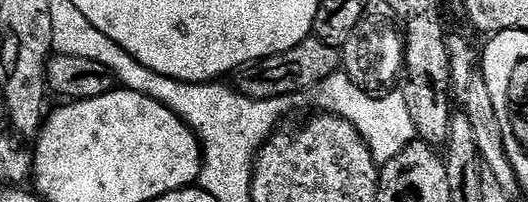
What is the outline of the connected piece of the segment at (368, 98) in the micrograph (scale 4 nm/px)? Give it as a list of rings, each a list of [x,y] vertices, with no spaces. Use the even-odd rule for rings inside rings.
[[[343,72],[332,74],[318,86],[320,102],[325,111],[336,115],[337,118],[345,118],[352,124],[368,144],[368,150],[373,156],[379,156],[387,160],[398,156],[402,148],[406,148],[410,141],[409,135],[404,135],[404,130],[398,123],[392,122],[397,118],[402,124],[410,123],[410,112],[406,108],[406,100],[403,93],[389,92],[383,97],[367,94],[362,88],[358,88],[348,75]]]

